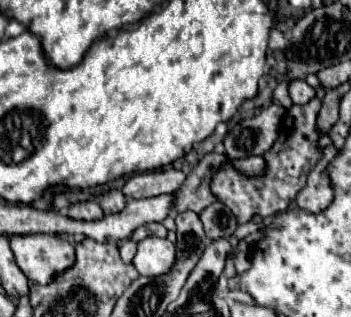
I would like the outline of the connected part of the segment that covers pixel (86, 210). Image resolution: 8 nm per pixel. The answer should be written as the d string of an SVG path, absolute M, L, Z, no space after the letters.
M95 200L77 202L69 206L69 218L75 218L75 220L97 220L101 216L103 216L103 210Z

